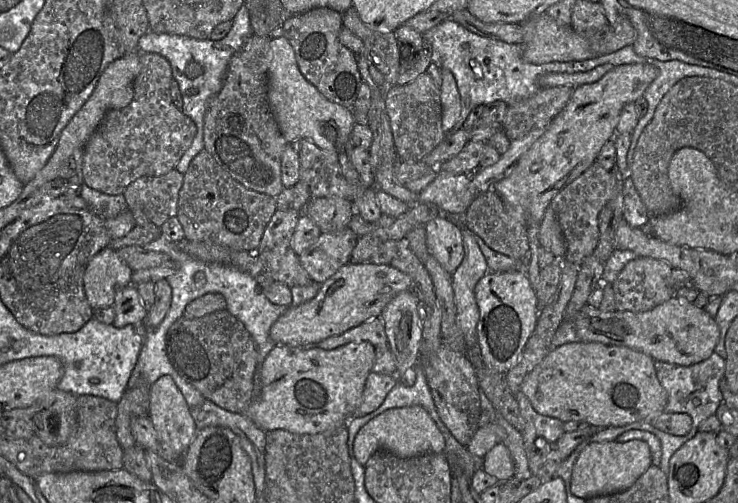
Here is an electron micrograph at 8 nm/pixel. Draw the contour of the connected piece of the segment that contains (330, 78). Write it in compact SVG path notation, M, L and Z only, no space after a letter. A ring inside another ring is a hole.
M314 8L291 15L283 23L284 37L291 44L303 76L329 100L353 109L358 98L361 76L356 55L344 46L338 36L343 26L342 14L330 8Z

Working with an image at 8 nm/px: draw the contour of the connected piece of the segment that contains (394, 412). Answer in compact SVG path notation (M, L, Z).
M419 405L390 408L367 422L354 440L354 454L364 467L378 450L386 450L400 458L412 458L425 453L444 453L445 440L436 422Z

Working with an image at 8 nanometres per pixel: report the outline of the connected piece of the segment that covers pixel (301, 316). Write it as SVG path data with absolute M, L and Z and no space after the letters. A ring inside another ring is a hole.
M348 262L321 284L313 300L287 308L271 327L270 338L276 345L317 345L323 339L343 334L379 317L382 309L397 294L410 289L410 277L394 267L372 262Z

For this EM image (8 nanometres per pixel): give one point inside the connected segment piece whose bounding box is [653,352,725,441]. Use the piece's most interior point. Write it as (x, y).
(694, 389)

